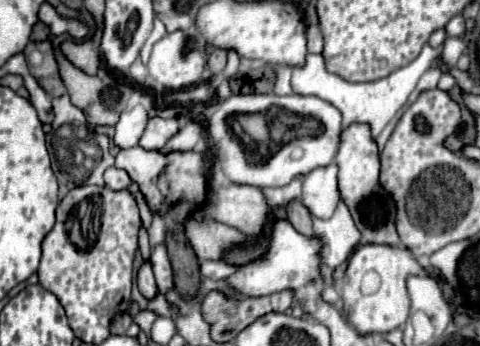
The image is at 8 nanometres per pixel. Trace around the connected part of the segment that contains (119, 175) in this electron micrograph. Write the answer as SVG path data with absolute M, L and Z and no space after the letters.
M110 167L106 169L104 173L104 181L106 181L106 187L118 191L118 189L126 189L130 185L130 177L124 169L118 169L118 167Z

